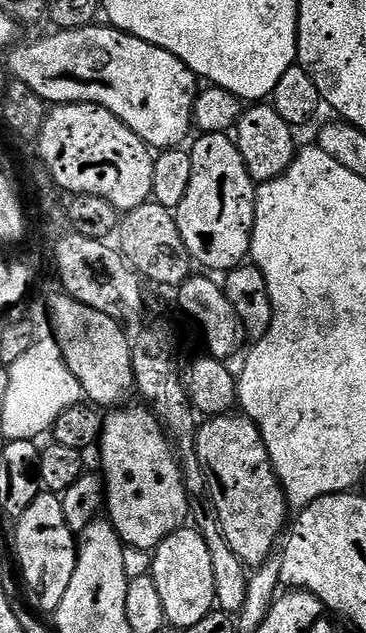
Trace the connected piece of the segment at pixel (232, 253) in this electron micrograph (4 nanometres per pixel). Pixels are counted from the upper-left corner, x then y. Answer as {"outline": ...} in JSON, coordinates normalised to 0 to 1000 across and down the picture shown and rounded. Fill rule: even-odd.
{"outline":[[[566,210],[541,218],[522,234],[522,289],[500,321],[478,332],[484,357],[541,420],[634,428],[683,404],[691,390],[708,299],[626,210]]]}

